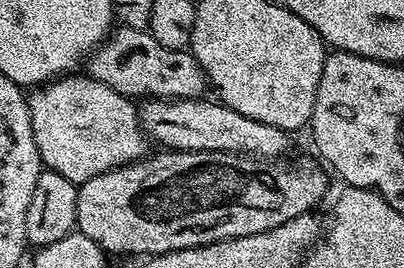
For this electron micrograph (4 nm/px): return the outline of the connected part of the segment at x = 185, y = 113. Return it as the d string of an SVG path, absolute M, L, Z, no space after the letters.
M148 99L139 106L140 128L157 146L168 151L191 151L193 153L239 153L257 159L280 159L288 149L289 134L278 127L270 127L264 123L258 123L254 119L246 119L246 115L238 115L230 107L220 104L219 100L193 99L182 101L179 99Z

